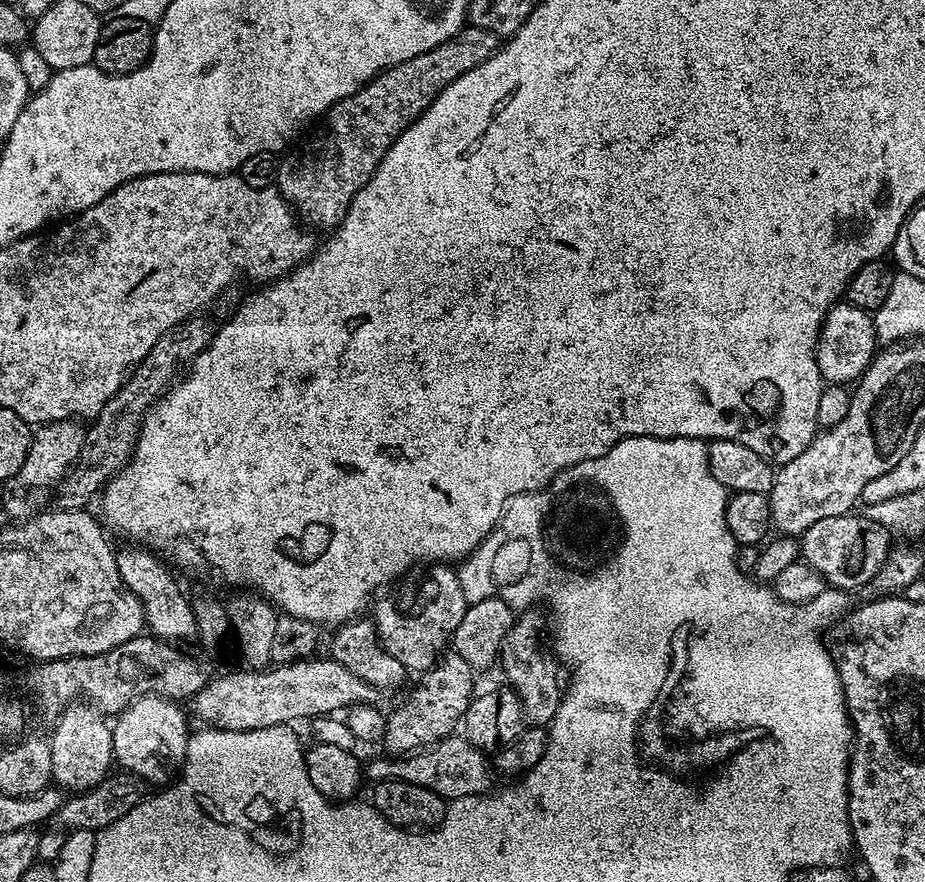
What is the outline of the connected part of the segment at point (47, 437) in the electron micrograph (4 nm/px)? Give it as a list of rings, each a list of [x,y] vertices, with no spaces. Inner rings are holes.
[[[75,419],[41,424],[33,431],[30,450],[26,454],[26,462],[22,462],[22,470],[18,470],[18,474],[14,474],[2,484],[4,508],[16,519],[13,521],[20,522],[37,515],[47,505],[44,503],[53,499],[54,489],[67,477],[80,456],[85,431],[85,425]]]

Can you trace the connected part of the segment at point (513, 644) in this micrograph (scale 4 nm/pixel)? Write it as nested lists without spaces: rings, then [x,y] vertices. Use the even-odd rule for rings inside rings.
[[[536,614],[516,617],[515,623],[502,640],[498,664],[499,667],[502,666],[507,685],[515,689],[520,699],[525,723],[530,726],[547,727],[563,700],[564,684],[558,678],[557,672],[560,671],[560,666],[556,658],[540,649],[540,644],[536,640],[538,626],[540,620]]]

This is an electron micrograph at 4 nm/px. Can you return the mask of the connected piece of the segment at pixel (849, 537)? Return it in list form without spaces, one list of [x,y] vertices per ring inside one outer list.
[[[856,515],[821,518],[798,540],[803,563],[811,566],[823,578],[825,585],[849,594],[855,593],[855,588],[860,588],[863,584],[871,585],[878,573],[886,567],[890,556],[890,532],[882,525],[875,524],[866,515]]]

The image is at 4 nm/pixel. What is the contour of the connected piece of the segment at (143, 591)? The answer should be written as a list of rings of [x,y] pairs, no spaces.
[[[128,546],[132,548],[119,549],[116,552],[116,565],[118,566],[118,574],[122,578],[122,582],[126,582],[128,589],[133,592],[140,603],[144,606],[144,622],[147,631],[151,635],[158,636],[162,640],[169,642],[184,642],[187,636],[195,637],[196,633],[196,619],[194,618],[194,610],[192,609],[191,599],[180,589],[180,584],[175,580],[173,569],[161,557],[157,556],[155,552],[143,546]]]

